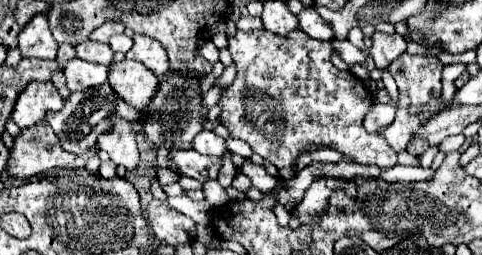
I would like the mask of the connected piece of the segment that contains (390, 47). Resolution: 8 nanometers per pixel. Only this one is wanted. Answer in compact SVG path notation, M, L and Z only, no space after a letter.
M374 32L372 36L374 44L370 48L370 54L376 62L376 68L386 68L394 58L398 58L406 50L406 36L394 32L394 34L384 34L384 32Z

